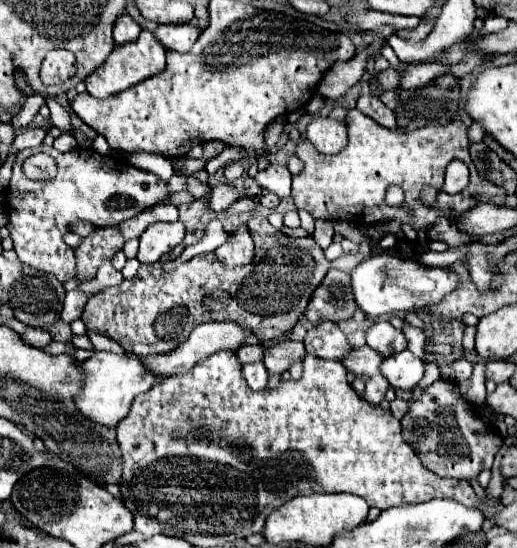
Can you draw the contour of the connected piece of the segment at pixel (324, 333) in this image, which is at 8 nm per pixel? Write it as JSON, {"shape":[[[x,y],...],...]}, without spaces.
{"shape":[[[324,321],[312,327],[304,337],[304,347],[306,347],[306,353],[322,359],[332,359],[332,361],[342,361],[352,351],[346,335],[332,321],[328,323]]]}

